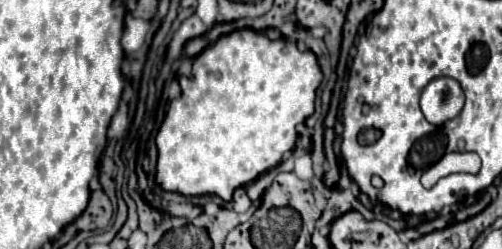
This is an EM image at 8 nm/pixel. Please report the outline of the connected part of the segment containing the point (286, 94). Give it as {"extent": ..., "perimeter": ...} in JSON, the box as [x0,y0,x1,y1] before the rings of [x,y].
{"extent":[155,28,321,200],"perimeter":[[[243,28],[243,30],[235,30],[227,36],[221,36],[213,46],[205,48],[195,60],[193,60],[193,68],[189,76],[181,76],[181,96],[175,98],[169,106],[169,112],[159,128],[159,134],[155,138],[157,148],[159,148],[159,158],[157,158],[157,182],[171,192],[179,192],[183,196],[199,196],[199,194],[217,194],[223,200],[231,200],[235,188],[251,184],[255,178],[259,178],[263,172],[275,168],[279,162],[283,162],[283,158],[293,150],[295,140],[297,140],[297,130],[295,126],[305,122],[313,112],[315,112],[315,90],[321,84],[321,68],[317,64],[317,58],[311,50],[299,50],[297,44],[293,40],[281,38],[281,40],[269,40],[265,32],[257,32],[251,28]]]}

